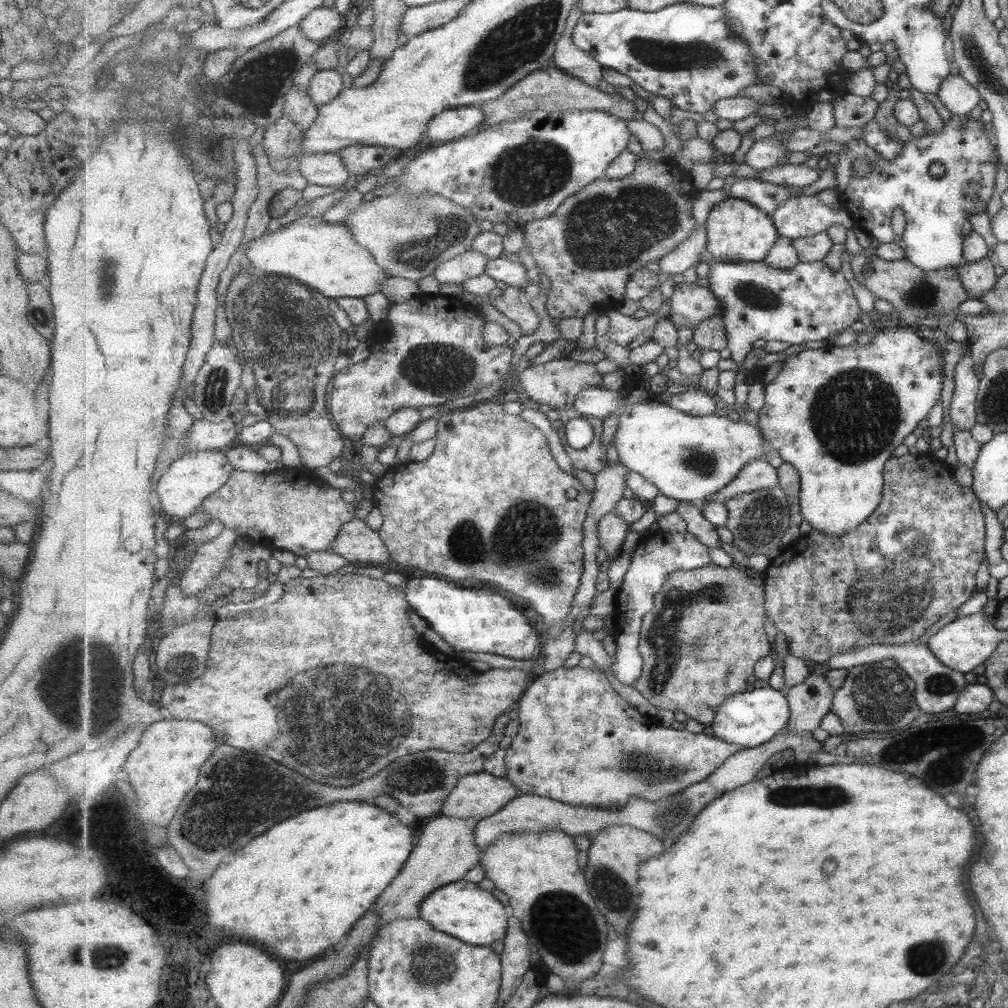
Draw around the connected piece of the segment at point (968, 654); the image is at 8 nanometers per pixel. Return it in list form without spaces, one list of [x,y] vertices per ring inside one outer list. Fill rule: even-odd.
[[[983,611],[970,615],[956,617],[951,622],[941,627],[937,633],[927,640],[928,648],[949,669],[956,672],[968,673],[983,664],[993,655],[996,647],[1000,644],[1001,632],[996,628],[992,618]]]

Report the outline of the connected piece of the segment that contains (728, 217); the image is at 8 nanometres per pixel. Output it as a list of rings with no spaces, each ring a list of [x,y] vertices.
[[[730,196],[711,209],[705,225],[708,232],[707,250],[715,261],[761,263],[781,237],[771,215],[751,202]]]

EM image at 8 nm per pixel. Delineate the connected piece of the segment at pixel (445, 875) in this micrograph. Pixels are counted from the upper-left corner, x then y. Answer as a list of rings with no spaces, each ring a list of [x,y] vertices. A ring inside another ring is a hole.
[[[439,815],[425,826],[419,826],[419,835],[412,858],[404,866],[391,886],[381,894],[374,904],[378,914],[378,931],[388,922],[397,919],[413,919],[421,917],[421,905],[436,890],[459,882],[480,863],[480,850],[476,843],[475,831],[481,818],[455,818]]]

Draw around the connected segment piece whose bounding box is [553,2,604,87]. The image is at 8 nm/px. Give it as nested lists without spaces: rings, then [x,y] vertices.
[[[578,2],[572,10],[572,15],[568,18],[568,27],[558,43],[553,62],[555,67],[567,72],[569,76],[575,76],[586,84],[597,87],[599,82],[604,80],[604,67],[593,56],[581,51],[573,42],[572,37],[574,26],[583,15],[580,2]]]

